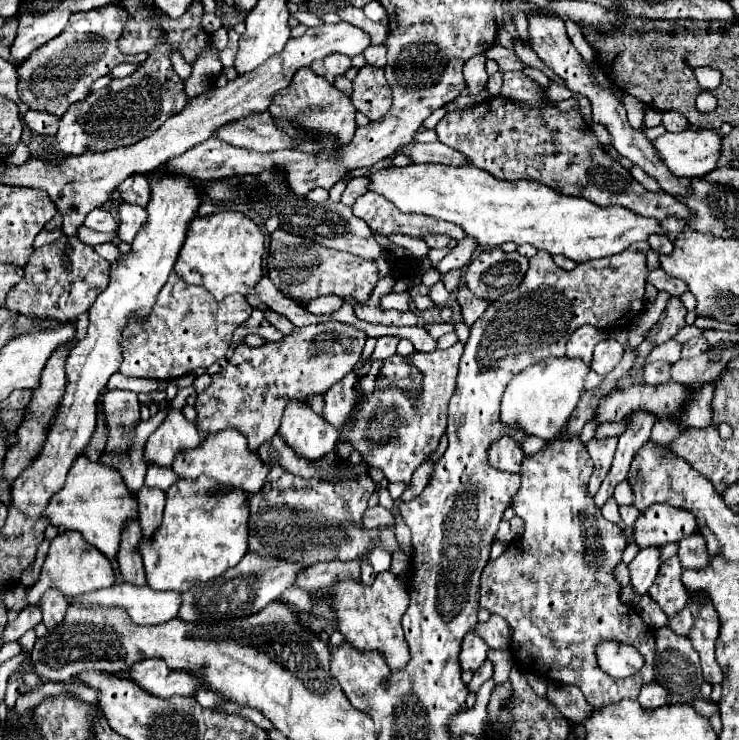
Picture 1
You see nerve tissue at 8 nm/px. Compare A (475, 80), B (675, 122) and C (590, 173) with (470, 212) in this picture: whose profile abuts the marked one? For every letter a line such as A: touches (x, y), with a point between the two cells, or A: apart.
A: apart
B: apart
C: touches (592, 201)

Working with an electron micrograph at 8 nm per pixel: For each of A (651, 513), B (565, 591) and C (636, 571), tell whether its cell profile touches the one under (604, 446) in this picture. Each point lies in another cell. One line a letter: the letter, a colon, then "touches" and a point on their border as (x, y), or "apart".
A: apart
B: touches (592, 470)
C: apart

